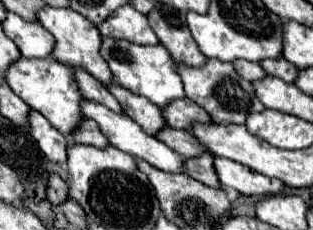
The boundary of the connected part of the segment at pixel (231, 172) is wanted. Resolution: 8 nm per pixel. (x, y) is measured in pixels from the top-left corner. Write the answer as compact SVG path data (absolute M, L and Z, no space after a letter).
M214 157L214 167L220 177L220 183L234 187L242 195L268 197L268 195L280 195L286 189L286 185L280 179L270 179L262 173L248 169L246 165L240 165L224 157Z

